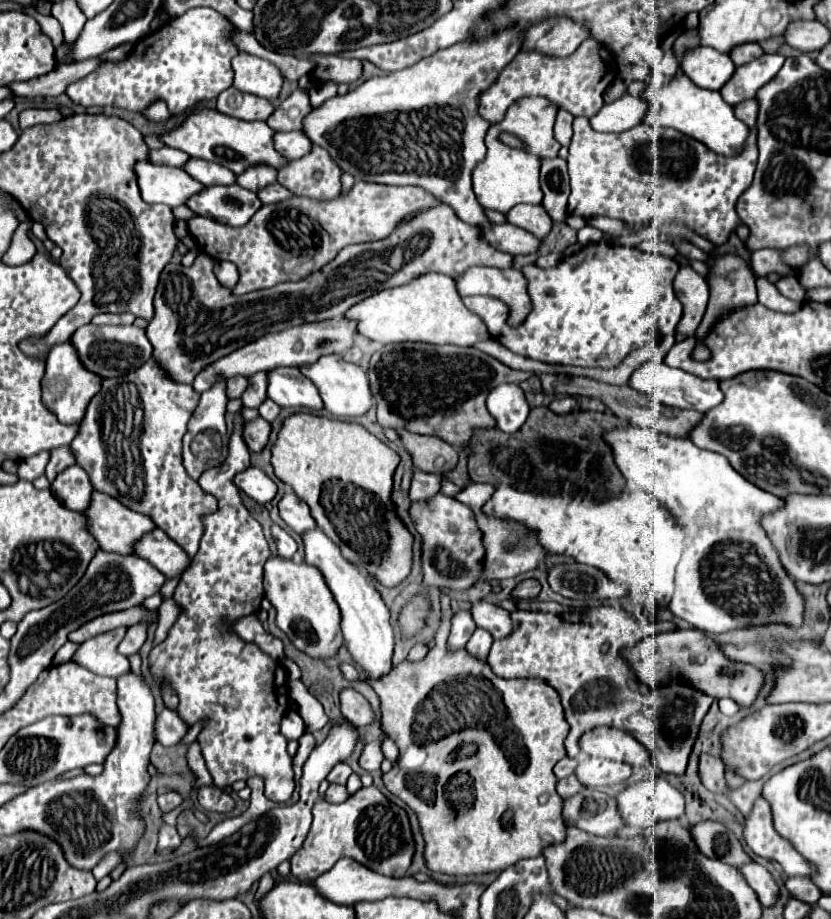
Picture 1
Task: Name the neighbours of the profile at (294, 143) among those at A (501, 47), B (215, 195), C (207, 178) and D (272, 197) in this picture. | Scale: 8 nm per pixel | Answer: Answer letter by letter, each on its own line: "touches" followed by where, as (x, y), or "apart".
A: touches (308, 137)
B: apart
C: apart
D: apart

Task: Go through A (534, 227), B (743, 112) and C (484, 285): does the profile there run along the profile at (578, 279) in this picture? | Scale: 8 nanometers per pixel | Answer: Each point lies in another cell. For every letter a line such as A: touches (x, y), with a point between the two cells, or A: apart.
A: apart
B: apart
C: touches (506, 304)

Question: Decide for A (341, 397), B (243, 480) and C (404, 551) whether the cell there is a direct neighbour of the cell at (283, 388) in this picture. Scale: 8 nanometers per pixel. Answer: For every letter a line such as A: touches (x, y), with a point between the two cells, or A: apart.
A: touches (312, 383)
B: apart
C: touches (305, 410)

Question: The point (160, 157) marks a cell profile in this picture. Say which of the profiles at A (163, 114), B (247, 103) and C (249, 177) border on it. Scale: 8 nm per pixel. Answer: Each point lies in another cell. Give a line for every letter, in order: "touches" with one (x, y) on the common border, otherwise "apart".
A: apart
B: apart
C: apart

